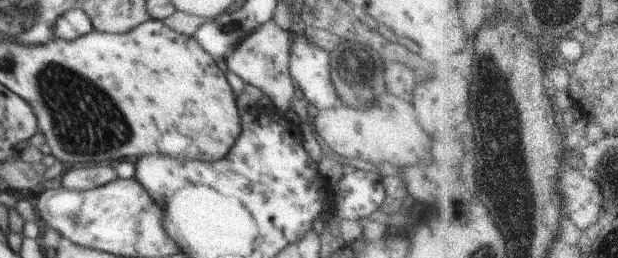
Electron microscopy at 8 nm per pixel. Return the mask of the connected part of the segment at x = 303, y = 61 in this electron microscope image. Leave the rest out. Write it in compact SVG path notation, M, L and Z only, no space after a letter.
M306 33L289 39L289 72L298 95L319 110L340 104L330 80L329 52L306 41Z

